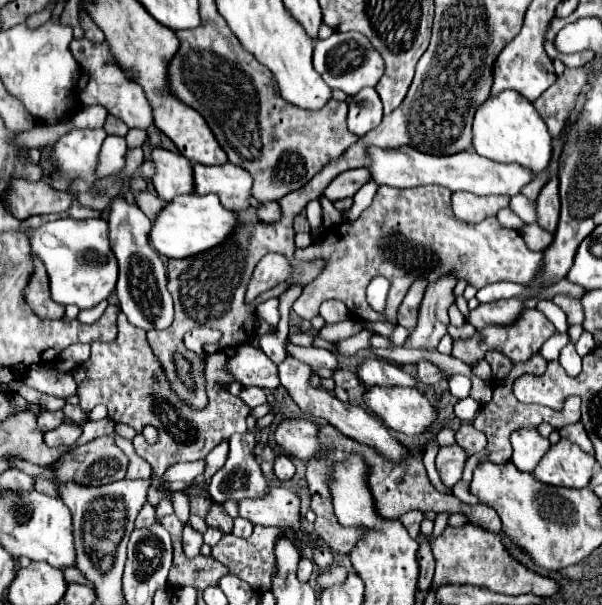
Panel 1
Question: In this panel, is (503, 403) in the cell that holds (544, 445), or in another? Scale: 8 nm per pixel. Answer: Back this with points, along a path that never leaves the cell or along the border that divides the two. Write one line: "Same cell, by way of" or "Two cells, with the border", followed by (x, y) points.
Two cells, with the border (511, 461), (511, 455), (513, 454), (513, 446), (511, 445), (510, 440), (511, 435), (516, 430), (521, 430), (522, 428), (537, 428)

